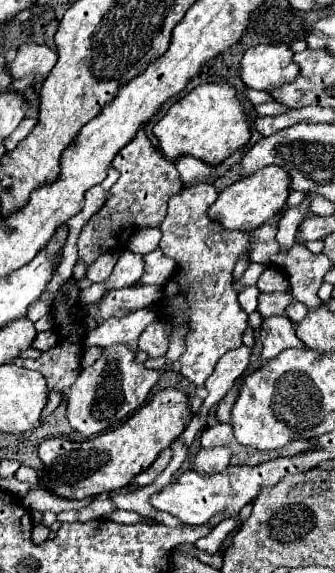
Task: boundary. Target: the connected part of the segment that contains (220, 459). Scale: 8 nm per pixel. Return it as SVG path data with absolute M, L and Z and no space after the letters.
M210 448L210 450L200 450L194 456L194 470L202 474L214 474L214 472L226 472L226 466L230 462L232 452L228 448Z

